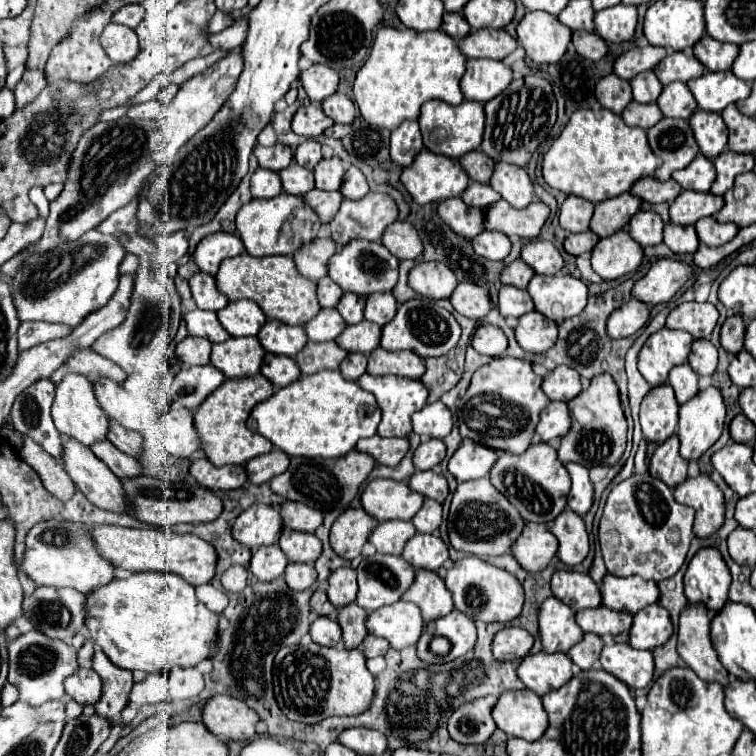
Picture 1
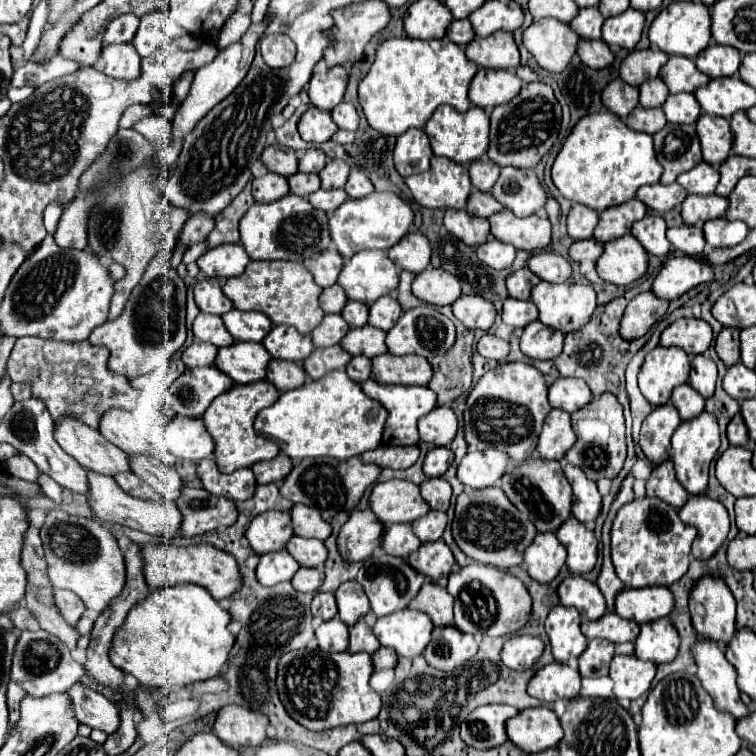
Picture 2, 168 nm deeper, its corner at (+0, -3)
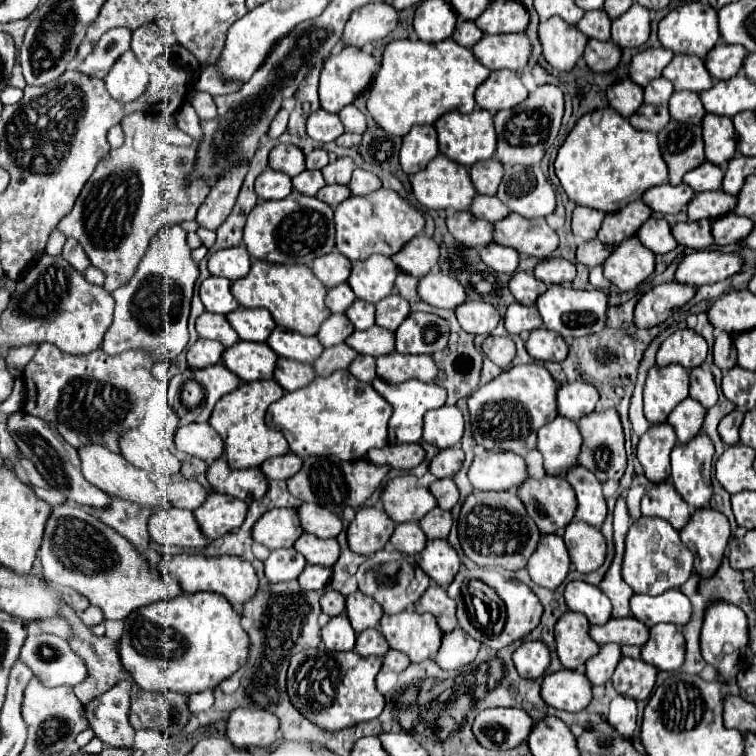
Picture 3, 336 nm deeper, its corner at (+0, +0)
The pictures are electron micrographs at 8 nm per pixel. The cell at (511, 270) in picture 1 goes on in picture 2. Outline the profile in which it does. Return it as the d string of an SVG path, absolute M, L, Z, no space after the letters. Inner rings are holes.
M528 268L516 270L514 274L510 274L506 278L506 286L508 286L510 296L518 298L518 300L530 300L530 292L538 282L540 282L540 278L536 274L532 274Z

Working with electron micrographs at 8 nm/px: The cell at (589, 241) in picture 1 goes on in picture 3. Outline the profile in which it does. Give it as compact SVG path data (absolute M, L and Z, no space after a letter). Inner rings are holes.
M590 239L578 247L576 259L578 259L578 263L584 263L586 267L594 267L594 265L602 265L610 257L612 251L614 251L614 247L602 243L598 239Z

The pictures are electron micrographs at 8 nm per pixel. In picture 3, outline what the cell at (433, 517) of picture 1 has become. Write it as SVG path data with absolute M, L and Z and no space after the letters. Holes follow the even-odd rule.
M434 507L428 515L424 515L418 525L426 533L428 539L446 539L452 527L452 515L450 511L444 511L440 507Z

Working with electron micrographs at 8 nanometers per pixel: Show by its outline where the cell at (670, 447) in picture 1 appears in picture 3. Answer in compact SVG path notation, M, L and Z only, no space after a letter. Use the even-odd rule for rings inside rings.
M666 479L666 483L652 485L642 497L642 515L662 517L680 531L690 519L690 509L686 501L678 495L678 491L674 491L670 479Z

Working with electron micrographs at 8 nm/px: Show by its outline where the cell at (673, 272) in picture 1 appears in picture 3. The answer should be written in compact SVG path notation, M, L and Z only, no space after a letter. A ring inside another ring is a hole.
M692 251L686 255L676 273L674 281L682 285L706 285L706 283L716 283L732 277L738 273L742 267L742 259L734 253L722 253L722 251Z

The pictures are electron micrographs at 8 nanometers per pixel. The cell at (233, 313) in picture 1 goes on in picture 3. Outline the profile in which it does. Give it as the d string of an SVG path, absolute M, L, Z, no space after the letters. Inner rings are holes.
M238 307L236 311L232 311L226 317L228 317L228 323L232 325L232 329L238 333L238 337L244 341L262 343L268 339L268 335L276 327L270 311L266 311L266 309L242 309L242 307Z

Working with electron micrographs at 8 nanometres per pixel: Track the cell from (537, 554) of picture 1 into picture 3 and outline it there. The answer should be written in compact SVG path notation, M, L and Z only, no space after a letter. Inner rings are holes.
M556 533L540 537L540 543L526 565L532 581L546 589L556 589L566 579L568 567L570 557L564 539Z

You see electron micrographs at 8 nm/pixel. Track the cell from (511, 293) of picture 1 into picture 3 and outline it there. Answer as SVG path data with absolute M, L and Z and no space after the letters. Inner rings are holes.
M514 301L512 305L508 305L506 317L504 317L504 325L506 325L508 333L532 331L532 329L538 329L542 325L542 317L538 315L536 305L526 307L526 305Z

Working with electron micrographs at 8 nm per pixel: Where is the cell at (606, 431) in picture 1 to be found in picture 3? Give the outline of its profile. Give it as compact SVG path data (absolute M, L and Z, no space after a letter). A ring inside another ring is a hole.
M614 409L606 411L592 411L590 415L584 415L582 421L578 421L578 429L582 433L582 451L578 455L578 465L590 469L600 481L606 479L616 479L626 471L626 451L624 451L624 433L622 433L622 423L620 415Z

